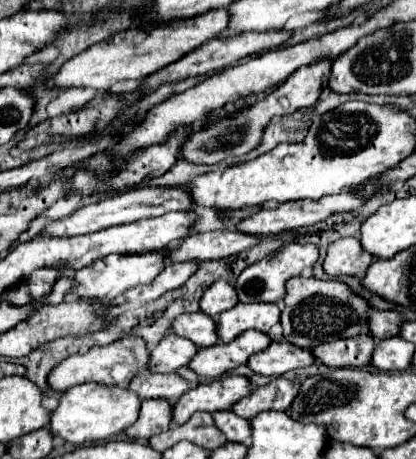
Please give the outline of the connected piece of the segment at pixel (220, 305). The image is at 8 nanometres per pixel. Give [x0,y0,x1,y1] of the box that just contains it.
[200,281,238,319]

